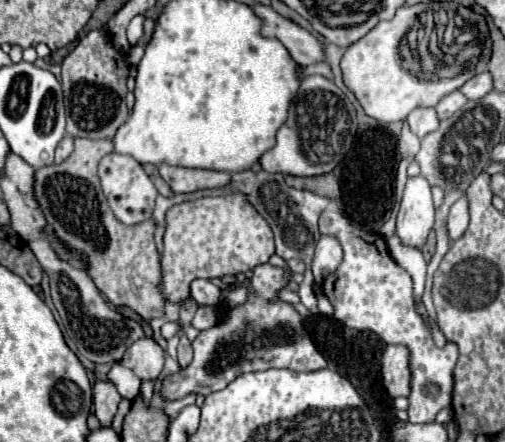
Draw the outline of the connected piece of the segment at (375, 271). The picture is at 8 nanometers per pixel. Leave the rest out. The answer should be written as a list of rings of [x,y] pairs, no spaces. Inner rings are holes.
[[[325,210],[321,212],[319,218],[319,230],[325,236],[335,236],[343,248],[343,262],[337,268],[337,272],[333,274],[333,308],[335,308],[335,320],[339,320],[341,324],[345,324],[347,328],[355,328],[355,330],[369,330],[375,332],[381,340],[385,342],[393,342],[393,344],[403,344],[409,348],[409,368],[411,368],[411,394],[409,394],[409,422],[415,424],[427,424],[427,422],[435,422],[435,416],[441,408],[451,404],[451,392],[453,392],[453,366],[457,362],[457,346],[455,344],[447,344],[445,348],[437,348],[433,344],[431,332],[425,328],[421,316],[415,312],[415,304],[413,304],[413,292],[411,292],[411,278],[409,274],[397,266],[397,262],[389,256],[387,244],[381,236],[371,234],[371,232],[363,232],[359,228],[355,228],[341,212],[337,210]]]

